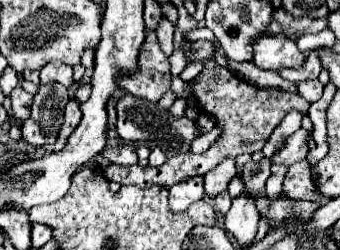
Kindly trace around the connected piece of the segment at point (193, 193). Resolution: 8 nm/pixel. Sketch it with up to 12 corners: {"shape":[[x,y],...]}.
{"shape":[[203,177],[169,187],[169,207],[175,213],[205,197]]}

